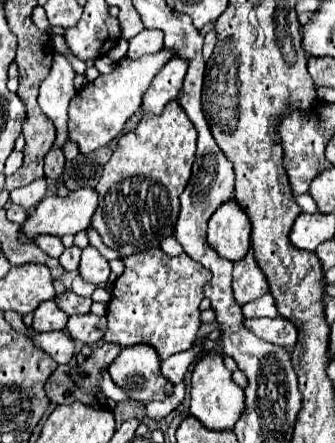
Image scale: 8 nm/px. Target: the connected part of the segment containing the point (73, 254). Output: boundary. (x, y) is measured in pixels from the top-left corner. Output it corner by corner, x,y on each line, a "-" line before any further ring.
75,245
69,247
69,249
65,249
63,255
59,257
61,267
63,267
65,271
77,271
77,269
79,269
79,259
81,259
81,249
75,247

